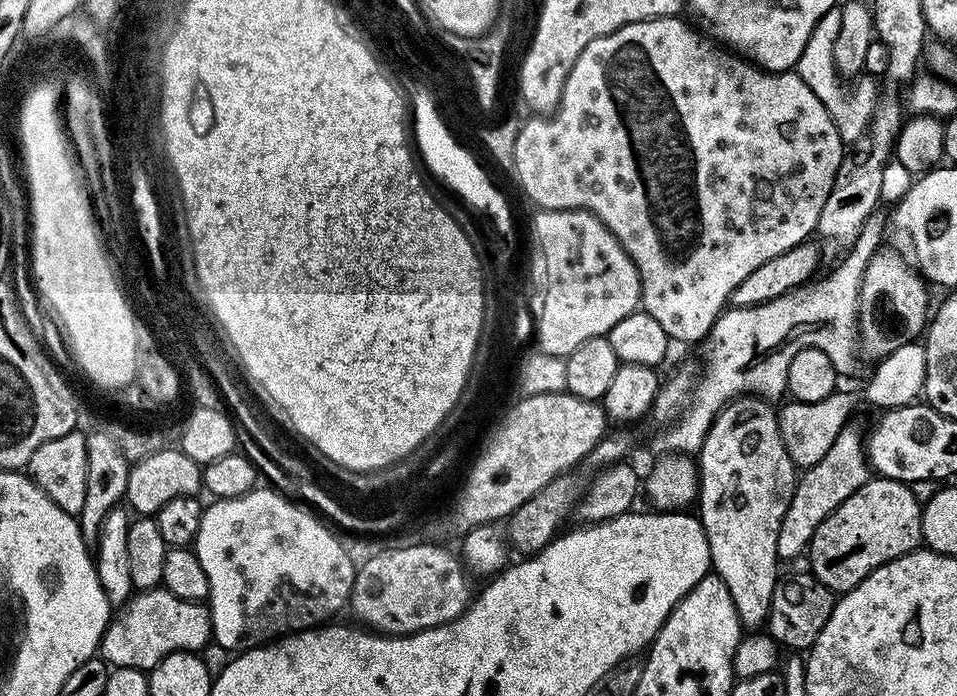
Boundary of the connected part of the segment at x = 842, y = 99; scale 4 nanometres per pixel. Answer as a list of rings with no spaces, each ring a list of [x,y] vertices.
[[[833,10],[825,14],[818,22],[818,26],[814,26],[814,30],[802,50],[802,58],[798,58],[794,71],[797,76],[802,78],[802,82],[806,82],[806,86],[810,86],[810,90],[814,90],[814,94],[818,94],[822,106],[826,106],[841,138],[846,142],[855,142],[868,129],[868,123],[876,105],[878,84],[872,80],[860,78],[853,83],[857,83],[853,88],[847,88],[844,85],[847,83],[834,66],[834,38],[838,38],[839,29],[839,11]]]

